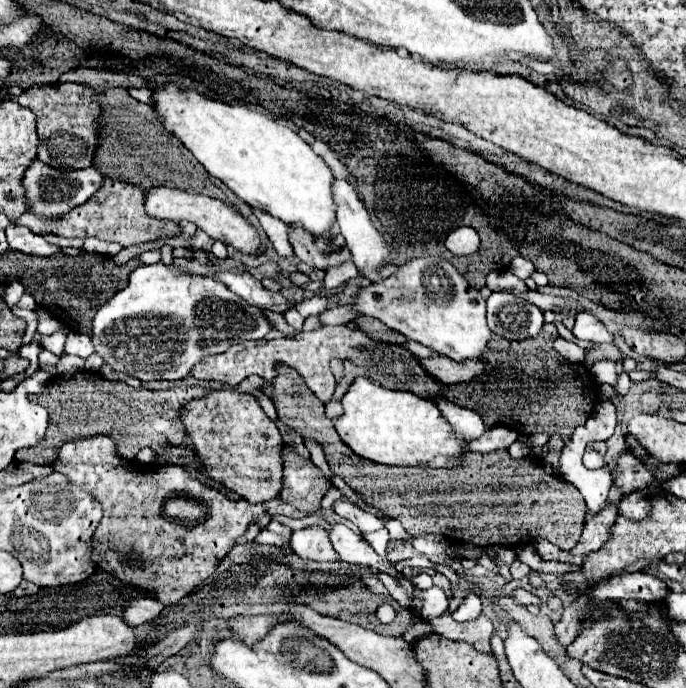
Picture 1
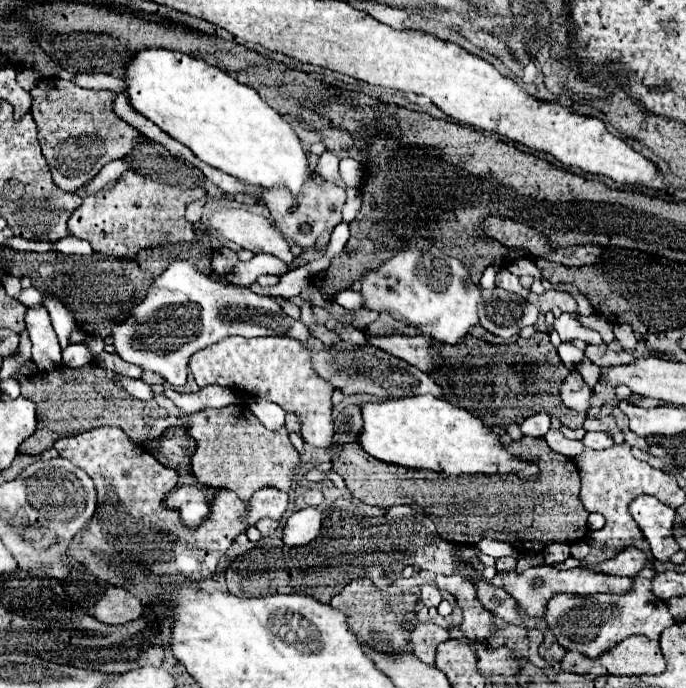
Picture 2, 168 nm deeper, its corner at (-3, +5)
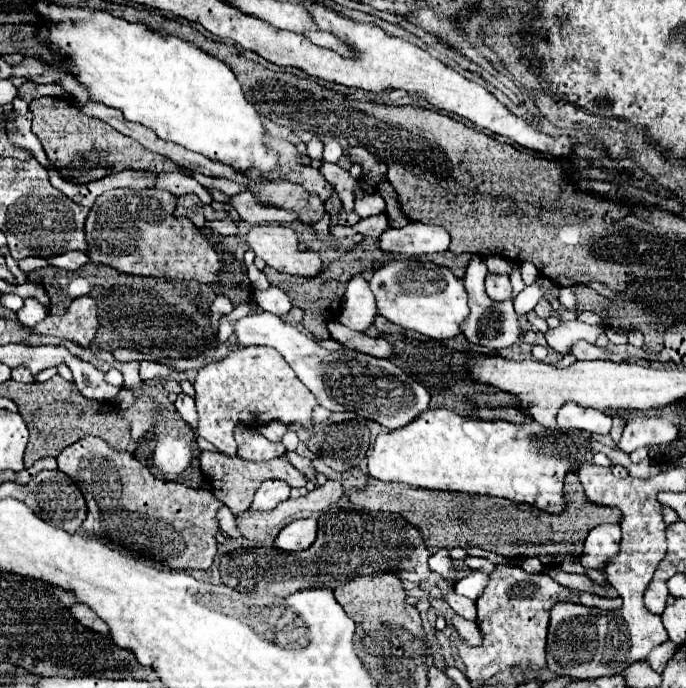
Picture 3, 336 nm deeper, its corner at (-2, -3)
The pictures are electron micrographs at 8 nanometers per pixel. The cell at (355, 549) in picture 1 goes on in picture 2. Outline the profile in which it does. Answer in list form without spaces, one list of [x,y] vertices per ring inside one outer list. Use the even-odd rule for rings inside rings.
[[[425,585],[425,587],[421,587],[421,599],[423,599],[423,603],[425,603],[427,607],[437,607],[437,605],[443,601],[443,595],[439,593],[437,587]]]

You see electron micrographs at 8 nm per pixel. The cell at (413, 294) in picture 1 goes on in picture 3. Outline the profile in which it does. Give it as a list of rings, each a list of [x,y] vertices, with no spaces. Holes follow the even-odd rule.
[[[392,261],[380,267],[372,279],[370,289],[376,297],[378,313],[398,327],[418,331],[430,339],[446,341],[460,333],[460,325],[468,319],[466,289],[448,267],[436,265],[434,261]]]

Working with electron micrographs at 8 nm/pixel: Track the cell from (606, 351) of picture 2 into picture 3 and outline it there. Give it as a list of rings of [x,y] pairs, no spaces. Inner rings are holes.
[[[578,341],[570,353],[576,357],[576,359],[584,359],[584,361],[590,361],[590,359],[612,359],[612,353],[604,347],[598,347],[598,345],[592,345],[592,343],[586,343],[586,341]]]

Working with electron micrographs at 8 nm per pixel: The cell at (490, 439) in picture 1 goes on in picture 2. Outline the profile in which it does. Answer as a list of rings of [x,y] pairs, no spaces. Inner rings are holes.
[[[539,413],[535,417],[529,417],[521,425],[523,435],[534,438],[543,437],[550,429],[551,416],[546,413]]]

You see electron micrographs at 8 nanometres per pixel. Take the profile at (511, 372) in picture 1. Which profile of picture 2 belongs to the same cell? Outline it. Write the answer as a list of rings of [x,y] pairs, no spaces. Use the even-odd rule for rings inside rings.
[[[535,333],[531,339],[519,337],[511,345],[491,345],[483,339],[467,335],[455,345],[433,341],[433,349],[441,355],[441,361],[429,375],[443,389],[443,399],[467,409],[475,417],[481,417],[481,421],[485,419],[489,427],[499,427],[513,421],[523,423],[527,417],[537,413],[549,413],[571,429],[583,427],[585,415],[567,409],[559,401],[559,387],[567,375],[567,367],[561,363],[549,335]],[[527,361],[537,367],[533,375],[521,377],[511,369],[511,363]]]

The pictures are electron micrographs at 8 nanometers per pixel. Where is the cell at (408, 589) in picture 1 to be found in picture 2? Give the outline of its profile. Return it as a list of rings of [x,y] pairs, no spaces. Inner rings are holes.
[[[417,623],[411,633],[413,653],[427,665],[435,665],[435,651],[441,641],[449,639],[449,631],[433,625],[433,623]]]

